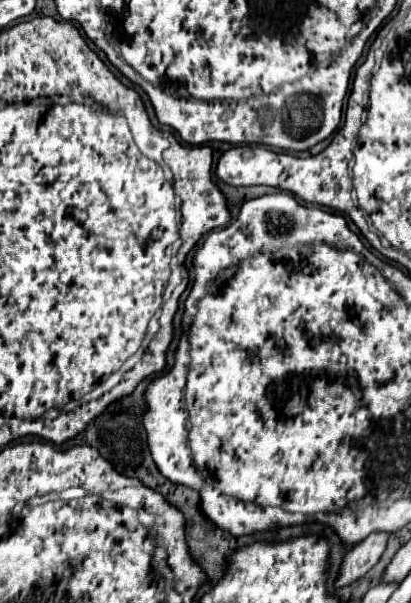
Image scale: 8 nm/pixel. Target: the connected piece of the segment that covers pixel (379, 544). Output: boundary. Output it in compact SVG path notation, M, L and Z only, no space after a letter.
M370 533L364 541L356 543L352 547L352 551L346 553L342 569L340 569L340 577L336 581L336 587L344 587L356 579L360 579L368 569L372 569L378 559L382 557L384 549L386 549L386 541L388 541L388 533Z

